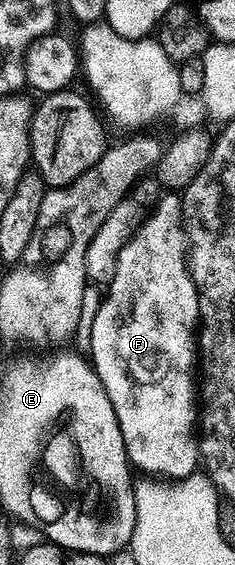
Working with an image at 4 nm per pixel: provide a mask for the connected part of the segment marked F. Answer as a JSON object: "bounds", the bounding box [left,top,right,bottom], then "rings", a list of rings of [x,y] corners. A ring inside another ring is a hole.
{"bounds":[88,194,200,482],"rings":[[[178,194],[166,195],[170,196],[159,198],[150,217],[131,231],[129,240],[118,251],[114,277],[105,289],[102,303],[94,311],[88,359],[112,402],[112,410],[116,410],[131,465],[147,477],[177,482],[195,475],[200,464],[196,435],[196,329],[200,317],[198,295],[188,263],[182,198]]]}

